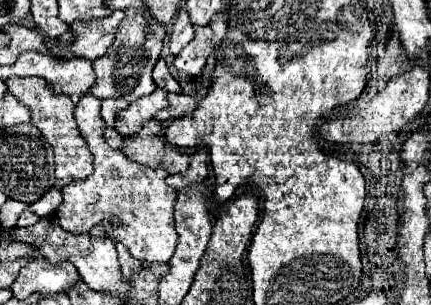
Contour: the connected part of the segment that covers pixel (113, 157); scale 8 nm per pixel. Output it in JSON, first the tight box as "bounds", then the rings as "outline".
{"bounds":[56,96,177,262],"outline":[[[83,96],[75,106],[75,122],[87,138],[89,150],[95,156],[93,174],[83,181],[74,181],[62,190],[63,202],[56,211],[59,224],[71,234],[87,234],[93,226],[109,220],[115,228],[109,238],[127,246],[129,254],[143,262],[169,262],[177,246],[177,230],[173,220],[173,204],[177,192],[165,182],[167,172],[131,162],[123,152],[113,150],[103,136],[105,122],[101,118],[101,100]]]}

